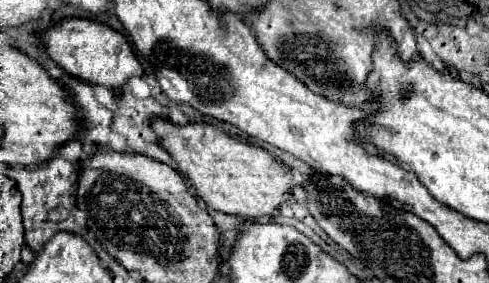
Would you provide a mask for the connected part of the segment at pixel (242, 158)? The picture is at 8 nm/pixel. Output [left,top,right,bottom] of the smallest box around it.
[151,118,295,220]

